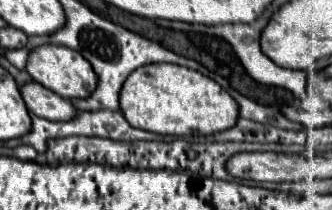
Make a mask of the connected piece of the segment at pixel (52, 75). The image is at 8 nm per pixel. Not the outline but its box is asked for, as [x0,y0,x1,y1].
[26,45,96,99]

